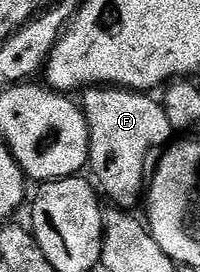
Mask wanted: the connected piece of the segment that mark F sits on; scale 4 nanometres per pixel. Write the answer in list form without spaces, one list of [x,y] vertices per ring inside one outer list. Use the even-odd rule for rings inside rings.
[[[98,86],[88,89],[79,100],[81,111],[84,112],[89,127],[88,171],[93,172],[92,179],[99,185],[100,191],[106,197],[109,195],[117,203],[114,205],[121,210],[133,210],[136,209],[135,206],[140,200],[142,203],[143,193],[147,188],[145,163],[149,160],[149,151],[152,148],[164,149],[175,136],[171,122],[167,122],[164,103],[157,101],[156,104],[153,98],[152,95],[144,92],[130,92],[127,88]]]

